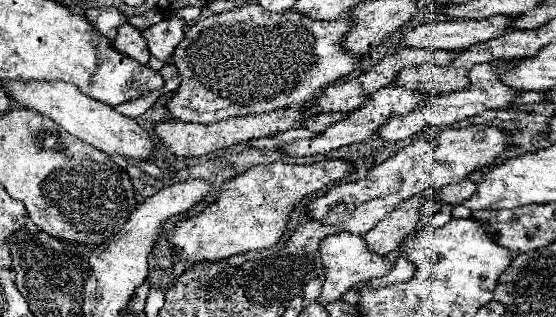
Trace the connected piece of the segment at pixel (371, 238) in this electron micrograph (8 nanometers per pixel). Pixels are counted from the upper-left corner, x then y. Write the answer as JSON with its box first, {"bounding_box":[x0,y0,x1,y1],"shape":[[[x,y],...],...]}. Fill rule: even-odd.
{"bounding_box":[363,197,429,255],"shape":[[[413,197],[401,203],[395,211],[391,211],[385,219],[381,219],[369,233],[363,235],[367,249],[385,255],[389,251],[395,251],[401,241],[415,231],[415,223],[419,219],[419,209],[423,203],[429,201],[427,197]]]}

